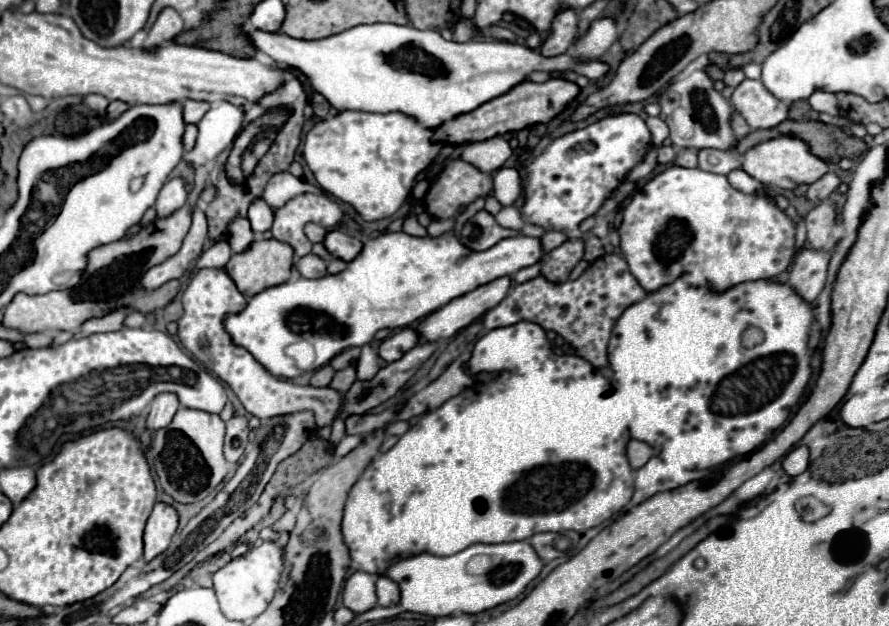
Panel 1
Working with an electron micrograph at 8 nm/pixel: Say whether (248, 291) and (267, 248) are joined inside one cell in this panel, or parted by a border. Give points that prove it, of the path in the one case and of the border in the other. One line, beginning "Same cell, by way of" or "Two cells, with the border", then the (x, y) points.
Same cell, by way of (256, 269)

